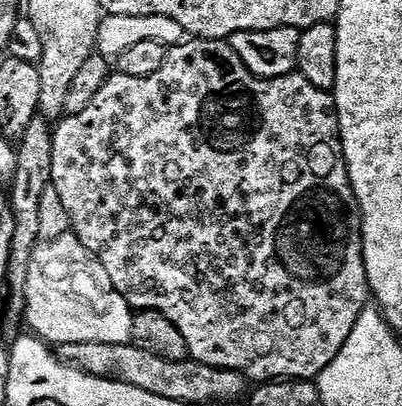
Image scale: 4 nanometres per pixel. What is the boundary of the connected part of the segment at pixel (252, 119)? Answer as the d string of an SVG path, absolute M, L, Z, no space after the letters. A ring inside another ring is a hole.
M191 38L189 41L179 43L176 47L169 48L166 52L164 65L160 65L160 69L156 69L156 73L152 73L152 77L128 77L117 73L111 74L104 89L100 89L100 93L96 93L96 97L92 97L92 105L88 105L88 109L75 115L66 115L53 128L53 138L51 184L56 189L56 193L60 193L60 198L64 201L64 209L68 209L72 234L98 258L100 265L104 265L104 269L108 269L108 277L112 277L112 285L121 293L124 301L128 301L131 309L134 311L159 311L164 313L164 317L168 321L172 321L172 325L176 325L189 358L204 365L232 369L243 375L247 381L253 381L258 385L291 379L314 381L317 380L318 374L324 368L332 365L332 357L336 357L336 353L340 353L340 349L344 349L344 341L348 341L348 337L352 337L352 329L356 329L356 321L362 310L368 306L371 294L370 286L366 280L366 266L362 252L362 210L358 208L358 198L354 195L348 177L346 158L342 152L342 134L338 128L338 109L334 106L334 96L331 92L316 89L316 85L312 85L303 75L297 73L275 79L259 79L244 66L238 54L230 48L227 40Z

